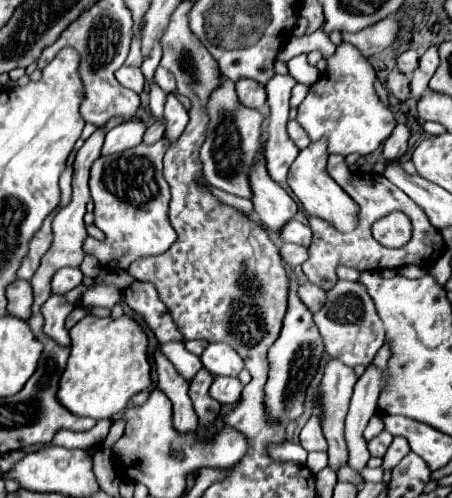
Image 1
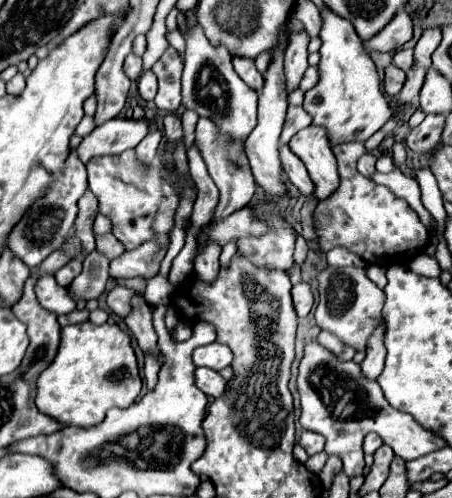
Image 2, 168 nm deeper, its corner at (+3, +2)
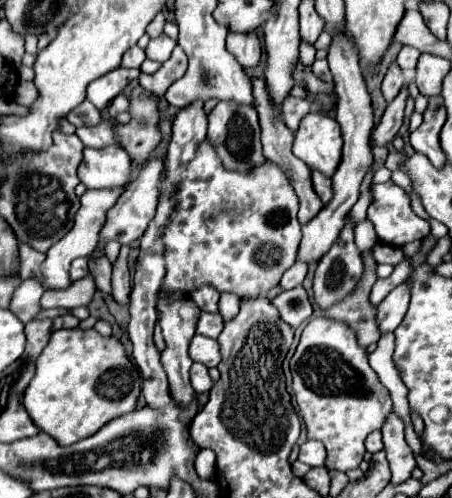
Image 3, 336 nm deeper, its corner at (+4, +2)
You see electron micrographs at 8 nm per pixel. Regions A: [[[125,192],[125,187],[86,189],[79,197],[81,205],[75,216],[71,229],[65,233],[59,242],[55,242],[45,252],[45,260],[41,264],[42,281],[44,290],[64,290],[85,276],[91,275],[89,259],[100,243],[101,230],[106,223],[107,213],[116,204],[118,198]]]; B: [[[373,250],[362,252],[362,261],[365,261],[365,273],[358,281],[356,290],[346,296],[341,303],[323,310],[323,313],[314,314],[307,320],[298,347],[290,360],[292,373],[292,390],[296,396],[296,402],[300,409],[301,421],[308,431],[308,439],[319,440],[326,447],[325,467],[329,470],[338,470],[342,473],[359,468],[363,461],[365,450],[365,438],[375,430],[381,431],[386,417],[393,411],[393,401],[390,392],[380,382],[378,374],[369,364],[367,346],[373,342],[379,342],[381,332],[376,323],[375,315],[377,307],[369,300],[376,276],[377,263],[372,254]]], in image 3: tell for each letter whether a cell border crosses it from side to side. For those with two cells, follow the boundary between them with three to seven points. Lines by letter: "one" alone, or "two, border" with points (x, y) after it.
A: two, border (89, 258), (87, 256), (80, 256), (71, 262), (69, 276), (73, 280)
B: two, border (323, 312), (328, 317), (344, 320), (355, 331), (357, 341), (365, 347)

